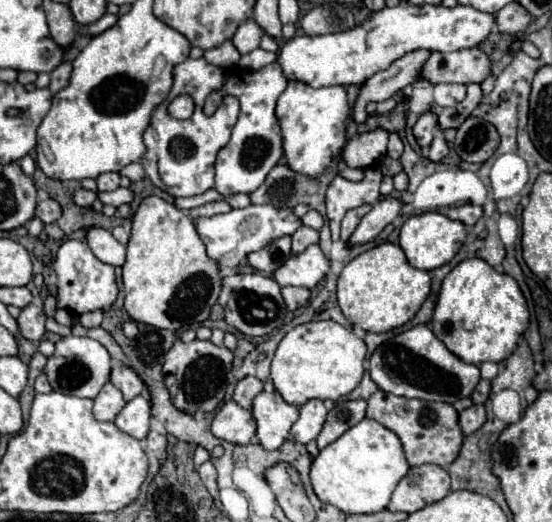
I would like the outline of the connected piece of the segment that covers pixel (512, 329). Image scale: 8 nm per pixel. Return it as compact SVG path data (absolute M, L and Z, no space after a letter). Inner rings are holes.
M468 258L444 278L430 330L452 354L478 366L486 360L500 362L510 356L518 336L528 328L528 318L528 306L516 280L496 272L480 258Z

